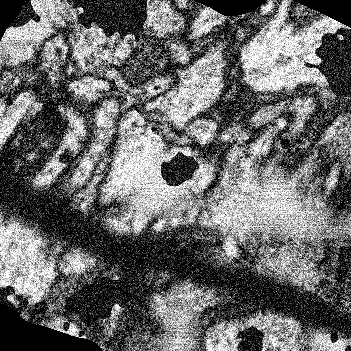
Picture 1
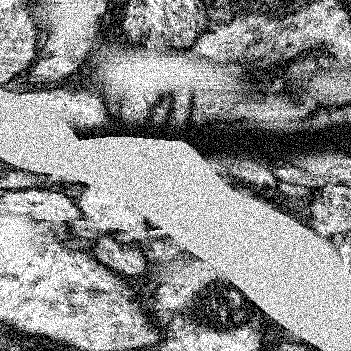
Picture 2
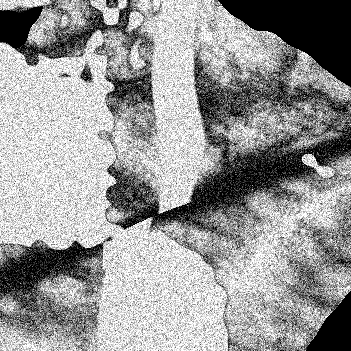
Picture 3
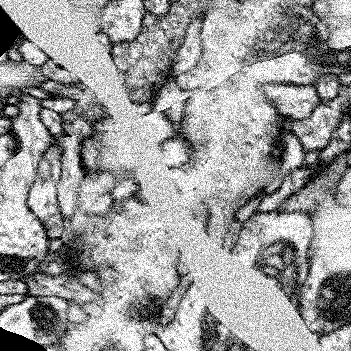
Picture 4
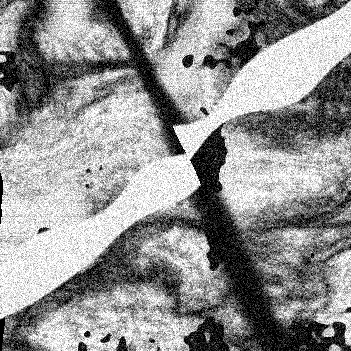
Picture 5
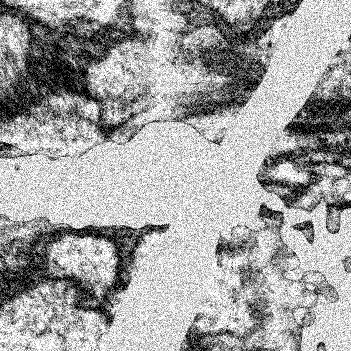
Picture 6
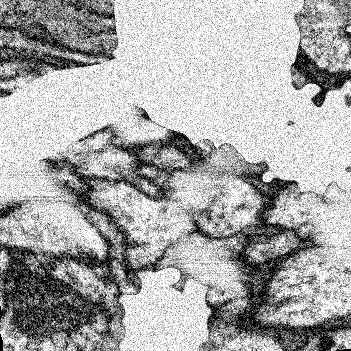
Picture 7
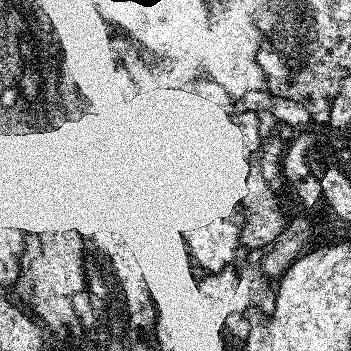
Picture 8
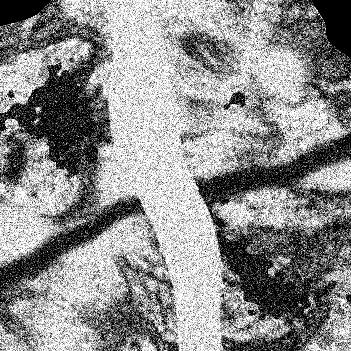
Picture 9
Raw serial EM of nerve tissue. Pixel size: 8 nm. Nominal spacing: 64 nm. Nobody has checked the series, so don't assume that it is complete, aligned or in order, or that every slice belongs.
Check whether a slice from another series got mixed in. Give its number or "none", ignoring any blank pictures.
4

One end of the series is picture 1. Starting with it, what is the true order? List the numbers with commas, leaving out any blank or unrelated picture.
1, 8, 7, 2, 3, 6, 9, 5

